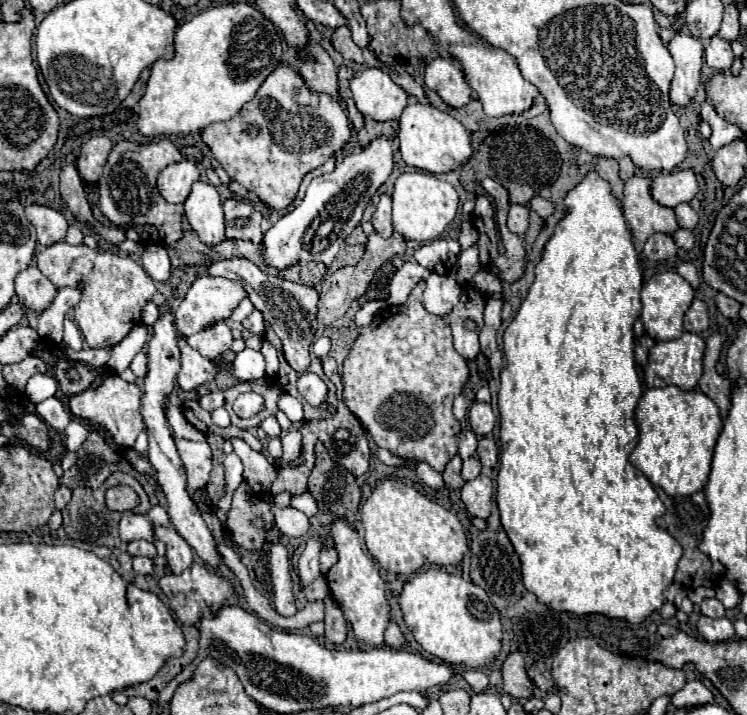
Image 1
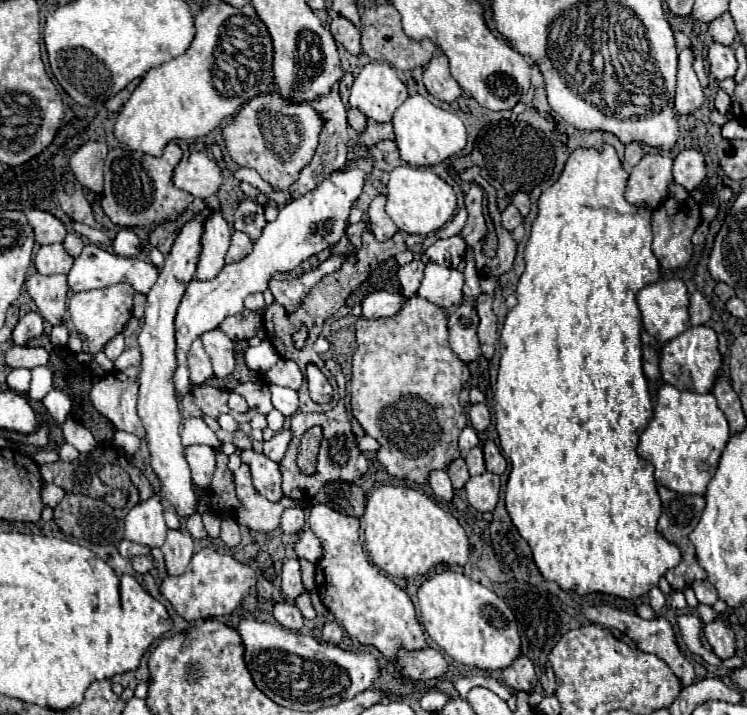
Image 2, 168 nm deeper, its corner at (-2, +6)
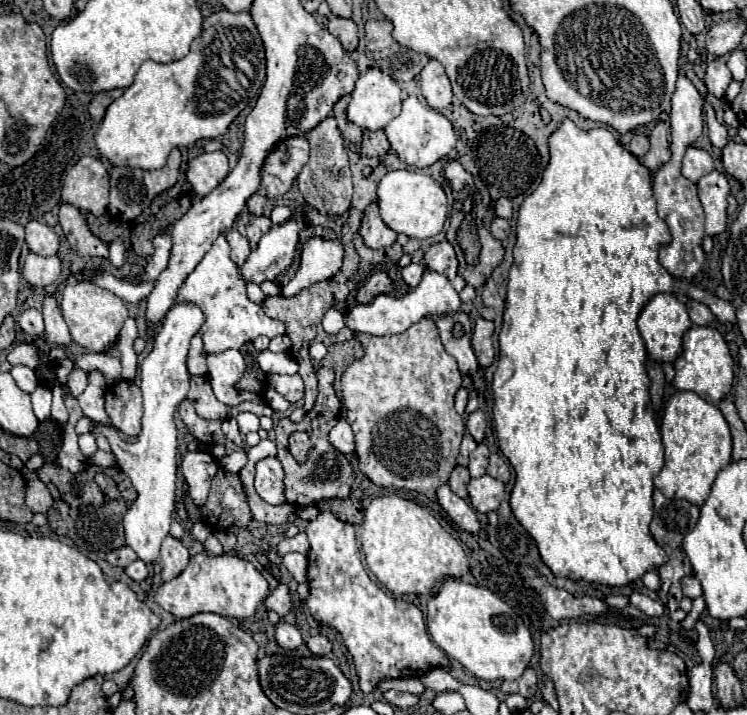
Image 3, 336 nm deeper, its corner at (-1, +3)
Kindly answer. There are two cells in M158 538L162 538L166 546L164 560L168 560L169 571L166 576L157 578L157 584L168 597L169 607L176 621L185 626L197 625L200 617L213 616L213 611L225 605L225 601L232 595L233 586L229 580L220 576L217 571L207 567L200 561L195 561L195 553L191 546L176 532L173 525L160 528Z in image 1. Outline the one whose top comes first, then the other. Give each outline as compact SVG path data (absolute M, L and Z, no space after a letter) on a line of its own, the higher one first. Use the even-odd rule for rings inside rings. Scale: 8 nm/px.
M173 525L160 528L160 534L157 532L158 538L162 538L166 546L166 554L164 560L168 560L168 570L171 573L182 573L185 568L191 566L195 561L195 553L191 546L176 532Z
M194 561L191 566L185 568L182 573L166 571L166 576L157 578L157 584L168 597L169 607L176 621L185 626L197 625L200 617L213 616L213 611L225 605L225 601L232 595L233 586L229 580L220 576L217 571L207 567L200 561Z

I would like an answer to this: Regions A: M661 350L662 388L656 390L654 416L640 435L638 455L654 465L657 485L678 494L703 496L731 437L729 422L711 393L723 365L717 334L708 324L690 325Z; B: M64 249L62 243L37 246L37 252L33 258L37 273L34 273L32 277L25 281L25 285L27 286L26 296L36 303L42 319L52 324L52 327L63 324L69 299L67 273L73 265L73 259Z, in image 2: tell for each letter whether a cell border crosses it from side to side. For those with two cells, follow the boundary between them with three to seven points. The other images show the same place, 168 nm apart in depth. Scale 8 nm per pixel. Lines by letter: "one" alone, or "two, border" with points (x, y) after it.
A: two, border (662, 384), (666, 382), (679, 389), (710, 393)
B: two, border (36, 273), (44, 275), (60, 272), (66, 273)

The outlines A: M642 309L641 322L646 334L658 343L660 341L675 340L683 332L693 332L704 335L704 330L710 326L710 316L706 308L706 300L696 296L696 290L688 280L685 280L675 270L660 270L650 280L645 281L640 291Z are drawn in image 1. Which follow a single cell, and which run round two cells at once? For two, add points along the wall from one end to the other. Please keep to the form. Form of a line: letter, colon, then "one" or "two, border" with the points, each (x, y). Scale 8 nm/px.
A: two, border (696, 296), (691, 301), (682, 318), (682, 327), (685, 330)

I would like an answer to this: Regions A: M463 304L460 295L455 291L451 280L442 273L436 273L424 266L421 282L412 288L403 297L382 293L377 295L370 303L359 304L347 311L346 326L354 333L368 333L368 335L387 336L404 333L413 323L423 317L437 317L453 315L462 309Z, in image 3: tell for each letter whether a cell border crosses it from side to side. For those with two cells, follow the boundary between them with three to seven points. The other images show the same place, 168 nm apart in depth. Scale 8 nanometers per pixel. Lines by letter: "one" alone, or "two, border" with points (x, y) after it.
A: one

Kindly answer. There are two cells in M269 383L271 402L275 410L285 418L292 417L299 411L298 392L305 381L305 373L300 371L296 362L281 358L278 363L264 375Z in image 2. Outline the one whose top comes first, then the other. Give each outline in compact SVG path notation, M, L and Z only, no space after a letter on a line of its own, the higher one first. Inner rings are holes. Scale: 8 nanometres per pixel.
M281 358L278 363L264 375L265 381L269 384L276 384L285 388L291 388L296 393L300 391L305 381L305 373L300 371L296 362Z
M269 384L271 402L275 410L282 413L285 418L292 417L299 411L298 394L291 388L285 388L276 384Z

